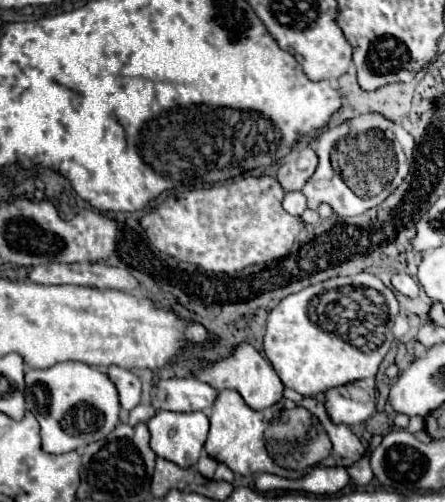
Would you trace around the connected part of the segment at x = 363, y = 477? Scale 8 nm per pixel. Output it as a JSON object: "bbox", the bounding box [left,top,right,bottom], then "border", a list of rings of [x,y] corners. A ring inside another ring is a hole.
{"bbox":[348,455,372,485],"border":[[[364,455],[360,461],[356,461],[354,465],[348,467],[348,475],[352,479],[354,485],[368,485],[372,481],[372,469],[370,469],[370,461],[368,455]]]}

